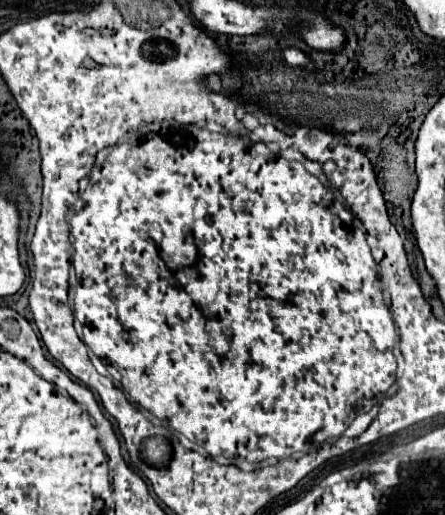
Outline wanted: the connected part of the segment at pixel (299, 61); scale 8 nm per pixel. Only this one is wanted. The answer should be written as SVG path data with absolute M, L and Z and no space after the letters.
M286 48L282 52L282 56L288 62L288 66L306 66L306 68L312 68L314 66L312 60L304 52L300 52L298 48Z

